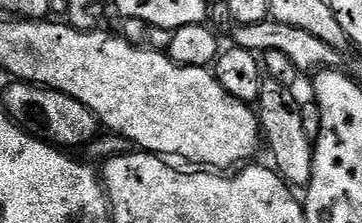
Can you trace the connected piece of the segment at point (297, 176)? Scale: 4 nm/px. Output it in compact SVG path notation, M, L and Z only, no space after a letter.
M269 79L263 80L260 95L256 102L258 127L261 140L270 148L273 168L287 185L295 190L305 190L312 179L312 163L314 162L314 146L304 131L303 110L292 99L289 85L281 85Z

